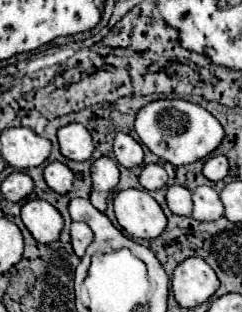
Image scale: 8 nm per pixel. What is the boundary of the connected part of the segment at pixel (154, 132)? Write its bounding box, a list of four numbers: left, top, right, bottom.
[135,100,225,166]

